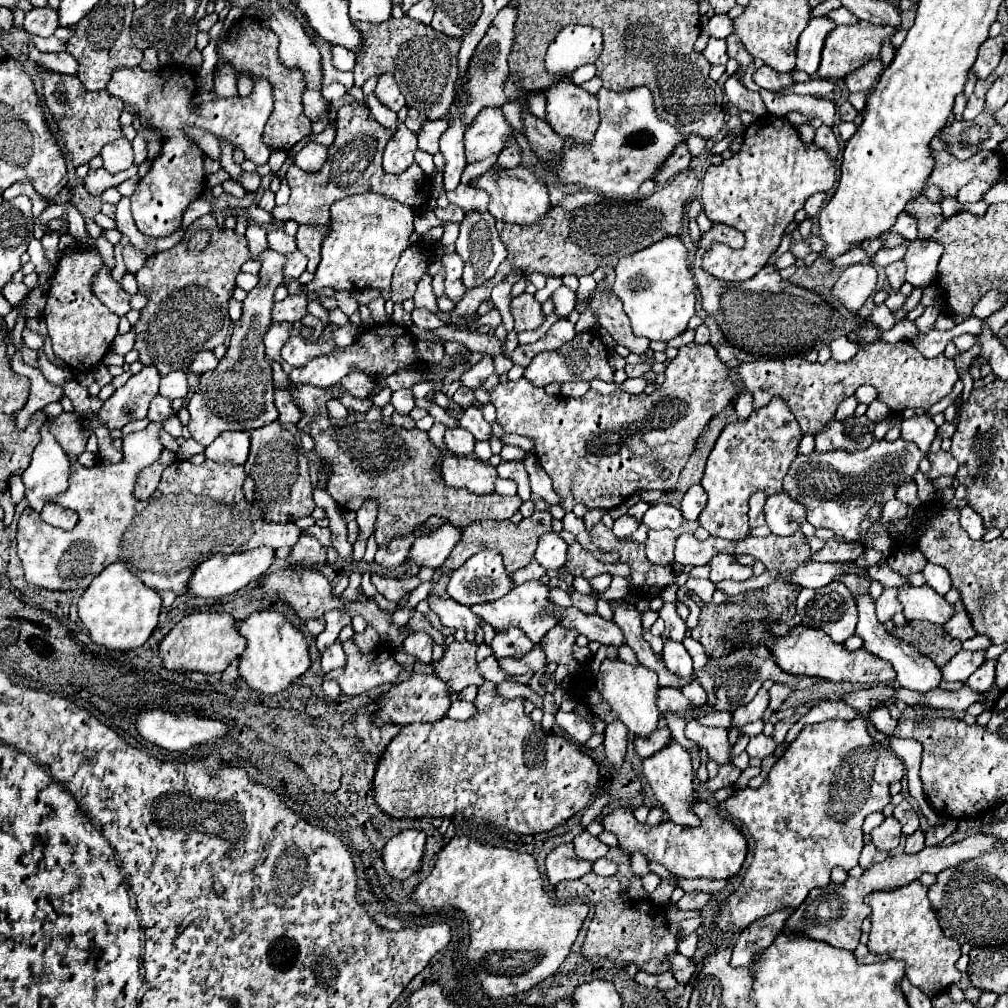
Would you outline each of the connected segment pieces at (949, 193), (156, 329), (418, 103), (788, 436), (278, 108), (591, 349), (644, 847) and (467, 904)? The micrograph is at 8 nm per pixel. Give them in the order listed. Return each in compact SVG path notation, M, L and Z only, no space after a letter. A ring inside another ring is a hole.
M947 150L933 152L935 166L929 176L929 182L941 190L943 198L957 196L959 188L969 184L973 178L985 180L987 184L997 184L1007 174L1005 156L1001 152L981 150L967 160L953 158ZM989 168L993 174L989 174Z
M212 214L197 219L188 228L185 240L181 240L181 244L173 246L171 250L149 256L143 268L135 274L139 282L139 294L145 294L149 298L149 304L141 310L141 320L135 326L137 332L135 350L141 354L139 358L141 364L143 366L155 364L159 374L167 374L171 370L185 370L185 366L191 364L193 354L197 354L197 350L213 350L215 346L223 344L229 328L229 324L225 324L225 316L227 316L227 304L233 298L235 276L241 272L241 262L247 262L249 258L251 254L247 248L247 238L239 236L235 230L221 230ZM202 228L207 228L211 233L211 242L201 254L193 256L187 252L189 233Z
M407 16L399 20L391 18L389 22L381 22L381 24L355 22L355 26L363 34L363 48L361 54L357 54L357 64L353 70L355 84L363 86L365 80L373 74L393 72L397 84L401 86L401 94L407 98L409 108L421 110L431 120L445 118L453 100L455 80L459 76L457 54L463 40L445 36L433 30L431 26L411 20Z
M773 398L769 406L753 412L749 420L729 424L729 428L721 432L701 480L709 502L699 516L699 524L711 536L719 536L725 540L745 538L749 534L747 510L751 494L755 494L757 490L765 492L767 496L781 492L783 476L797 456L797 446L801 438L803 432L791 410L781 402L781 398Z
M241 16L229 28L225 40L217 46L217 54L219 54L219 62L227 62L235 70L237 78L241 74L249 74L251 80L263 78L273 86L273 114L265 124L263 142L273 150L289 150L311 132L311 122L303 114L303 100L301 100L305 90L305 76L299 68L287 68L279 60L278 47L279 40L269 28L261 26L257 18Z
M595 330L589 332L579 332L571 342L567 342L565 346L561 346L561 350L557 352L541 352L533 358L533 362L525 368L523 376L539 386L545 388L553 382L577 382L577 380L605 380L605 382L613 382L613 368L609 368L607 364L607 350L599 338L599 334Z
M697 802L693 806L693 812L701 818L701 826L687 828L677 826L673 822L661 822L657 826L641 824L633 818L631 810L615 810L609 816L605 816L601 822L605 830L611 830L619 838L619 848L633 854L635 850L643 852L647 860L653 860L661 866L665 866L671 874L679 878L709 878L709 880L727 880L733 878L747 856L747 840L745 836L723 818L717 808L713 808L707 802Z
M455 836L437 854L437 864L415 888L413 902L427 908L453 906L467 916L471 926L467 956L483 992L491 998L523 994L553 976L567 958L589 912L583 902L553 902L543 890L537 862L529 852L491 846L471 836Z

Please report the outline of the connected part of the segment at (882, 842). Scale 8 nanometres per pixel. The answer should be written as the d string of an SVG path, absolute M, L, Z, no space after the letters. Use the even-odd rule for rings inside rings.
M895 816L885 818L883 824L871 830L871 840L877 846L877 850L893 850L899 844L899 838L901 838L901 824L897 822Z

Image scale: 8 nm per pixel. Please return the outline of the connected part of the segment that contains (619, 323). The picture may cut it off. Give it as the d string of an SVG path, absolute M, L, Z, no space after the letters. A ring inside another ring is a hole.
M599 288L595 290L593 298L589 304L577 302L575 310L583 312L585 306L591 306L593 312L599 318L599 324L615 338L617 344L629 348L635 354L643 354L649 348L649 340L647 338L635 338L635 334L631 334L631 324L627 314L623 312L623 304L621 300L613 294L613 292L601 292Z

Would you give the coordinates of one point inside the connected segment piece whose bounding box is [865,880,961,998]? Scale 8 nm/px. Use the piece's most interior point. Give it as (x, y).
(904, 925)

